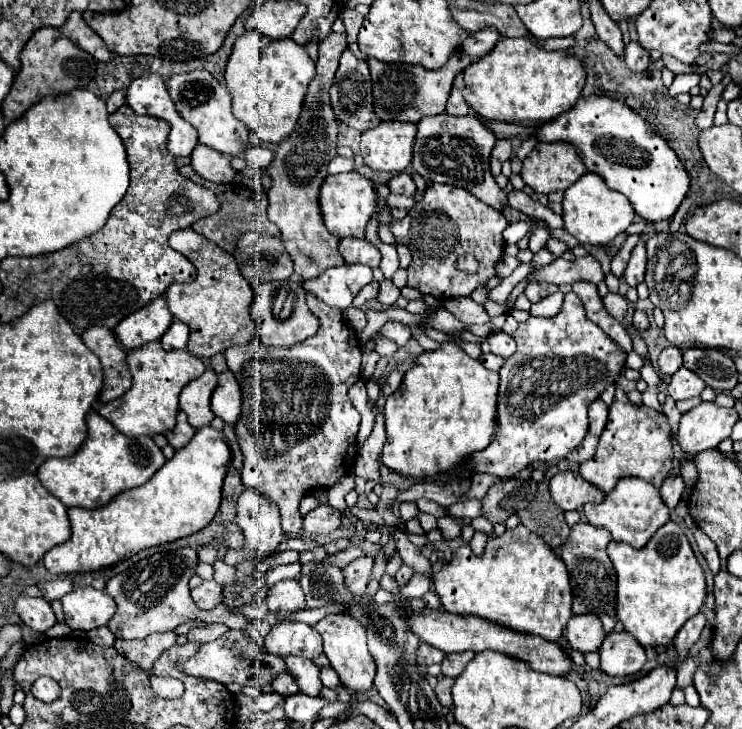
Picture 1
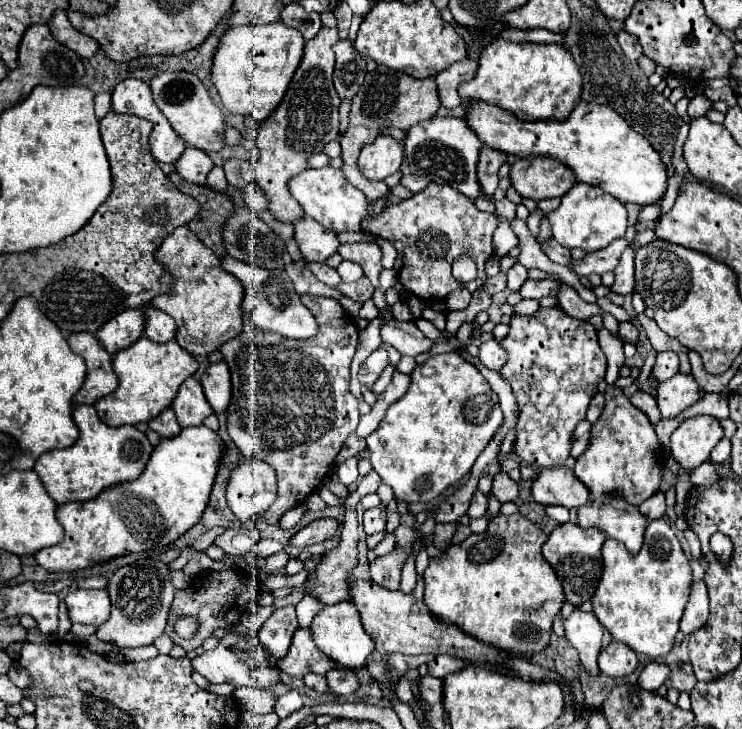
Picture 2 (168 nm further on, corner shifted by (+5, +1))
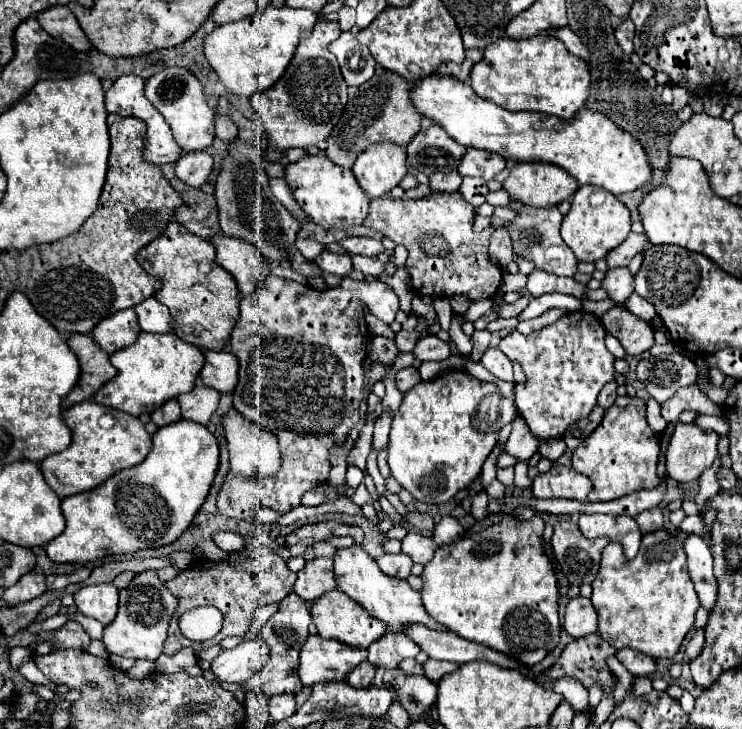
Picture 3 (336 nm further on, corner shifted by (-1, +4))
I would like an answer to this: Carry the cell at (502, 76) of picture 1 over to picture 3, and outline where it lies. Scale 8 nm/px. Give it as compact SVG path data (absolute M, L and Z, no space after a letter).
M502 36L484 50L484 58L470 70L472 90L510 112L542 112L570 120L590 94L588 64L570 54L562 40L554 36L532 36L528 40L508 40Z

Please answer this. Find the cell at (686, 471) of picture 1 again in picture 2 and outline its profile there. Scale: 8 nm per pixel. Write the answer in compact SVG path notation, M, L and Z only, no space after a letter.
M702 463L700 467L696 467L690 473L690 483L692 485L710 485L716 479L718 479L718 473L716 473L716 469L710 463Z

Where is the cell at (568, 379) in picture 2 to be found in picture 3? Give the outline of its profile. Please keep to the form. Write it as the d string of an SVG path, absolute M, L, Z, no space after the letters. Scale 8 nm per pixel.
M578 310L578 312L568 312L566 316L562 316L560 320L556 320L550 326L544 326L538 332L520 334L514 330L500 340L498 348L510 360L518 360L526 374L526 382L514 386L516 410L526 420L530 432L536 438L540 438L540 440L560 438L570 424L576 424L582 416L588 416L590 410L596 406L596 398L598 398L602 386L614 378L614 356L604 346L604 336L606 336L606 332L604 332L604 326L600 324L600 320L596 316L592 316L590 312Z

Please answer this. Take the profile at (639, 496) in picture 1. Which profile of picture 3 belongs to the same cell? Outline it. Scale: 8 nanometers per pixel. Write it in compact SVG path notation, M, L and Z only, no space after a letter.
M580 514L578 526L580 526L580 532L588 540L594 540L598 536L606 536L612 542L622 544L626 558L634 558L636 552L638 552L638 548L640 548L642 532L640 532L638 524L636 524L636 520L630 518L630 516Z

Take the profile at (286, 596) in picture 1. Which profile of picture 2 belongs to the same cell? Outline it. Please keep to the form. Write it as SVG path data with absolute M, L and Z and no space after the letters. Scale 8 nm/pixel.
M292 605L276 609L268 617L268 621L260 627L258 637L266 645L272 665L276 665L278 657L286 655L286 651L290 647L290 639L296 629L298 629L298 621L296 621L296 613L294 613Z

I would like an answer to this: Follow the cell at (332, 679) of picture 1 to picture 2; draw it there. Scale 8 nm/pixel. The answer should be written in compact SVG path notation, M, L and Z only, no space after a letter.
M334 667L326 673L328 687L336 695L352 695L358 691L358 679L352 671L346 671L344 667Z

